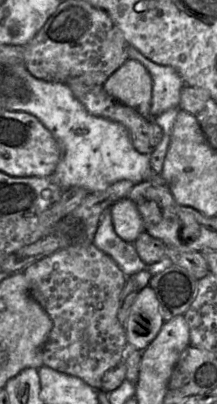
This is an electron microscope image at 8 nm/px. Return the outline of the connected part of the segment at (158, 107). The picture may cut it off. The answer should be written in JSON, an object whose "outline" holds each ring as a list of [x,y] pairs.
{"outline":[[[130,45],[128,56],[130,59],[141,62],[152,77],[150,117],[158,116],[168,109],[180,106],[180,94],[185,82],[173,67],[153,62]]]}

